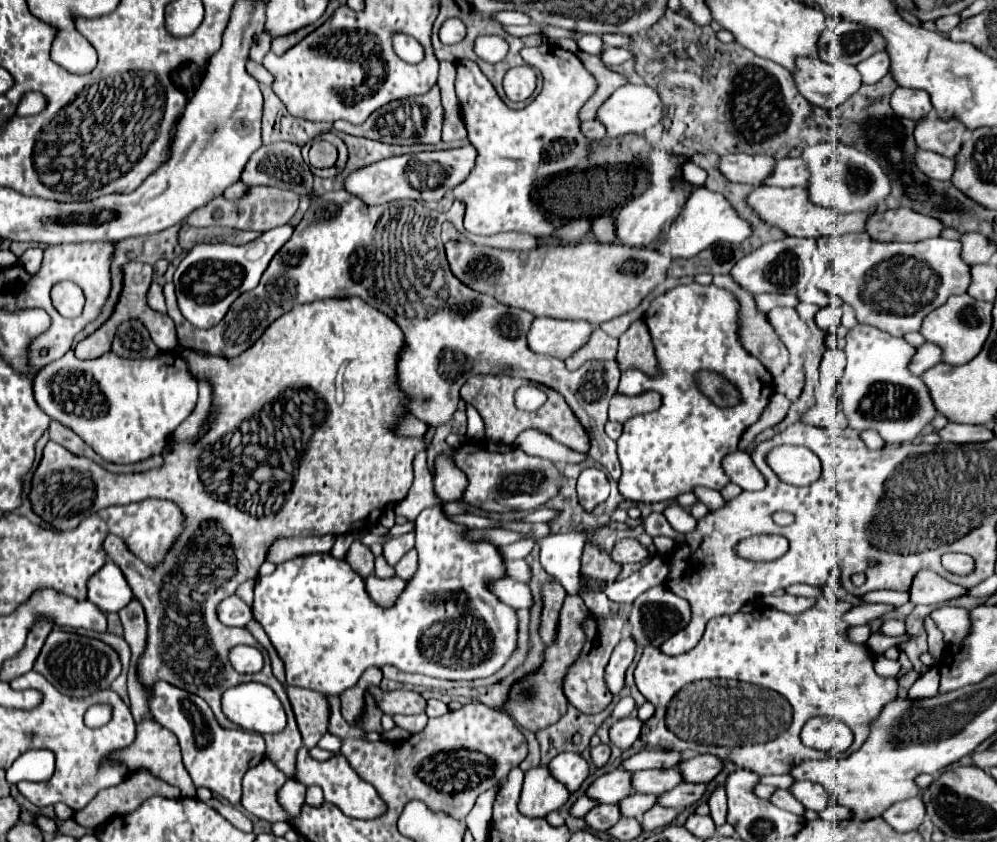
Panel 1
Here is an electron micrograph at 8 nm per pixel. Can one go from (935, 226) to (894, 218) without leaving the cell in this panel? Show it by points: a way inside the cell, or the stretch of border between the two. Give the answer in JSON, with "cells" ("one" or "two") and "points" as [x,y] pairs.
{"cells":"one","points":[[915,218]]}

